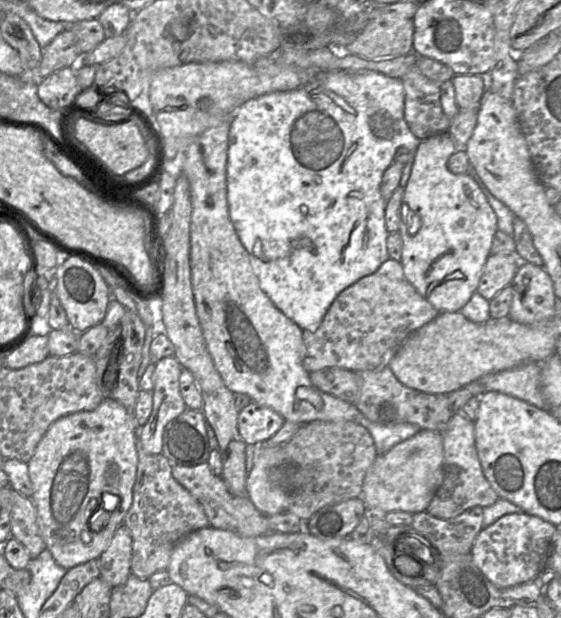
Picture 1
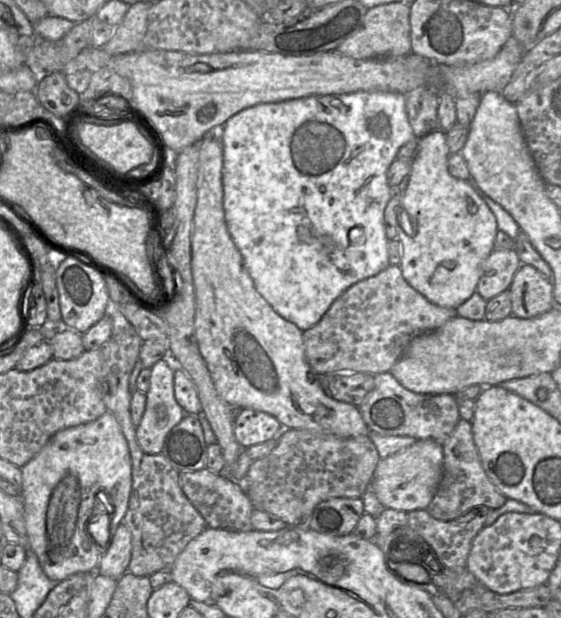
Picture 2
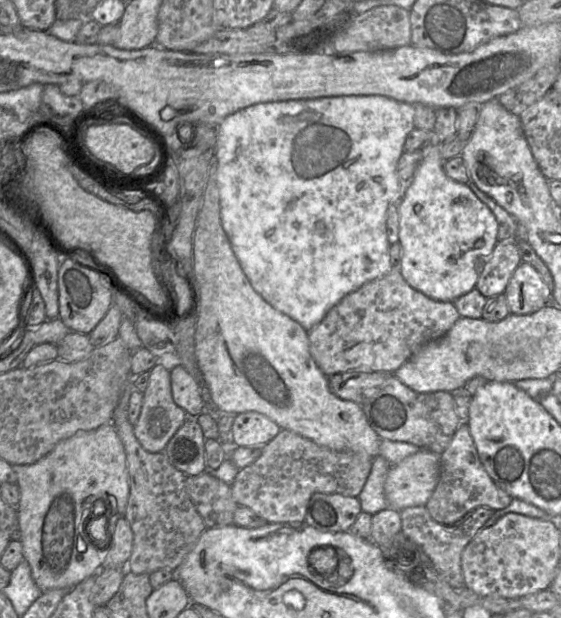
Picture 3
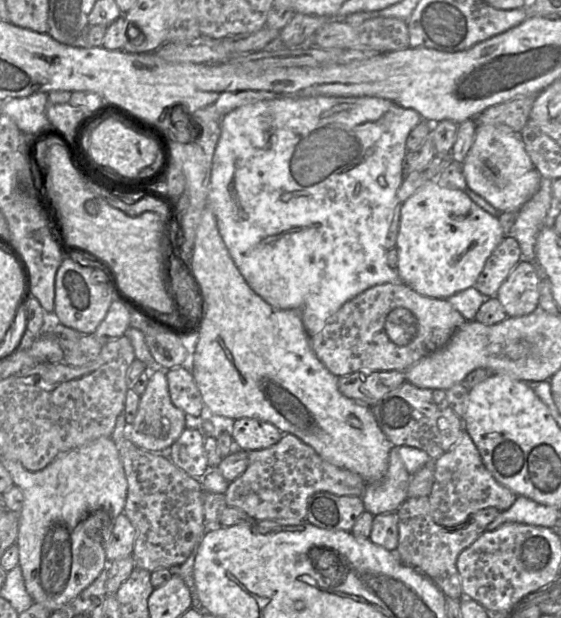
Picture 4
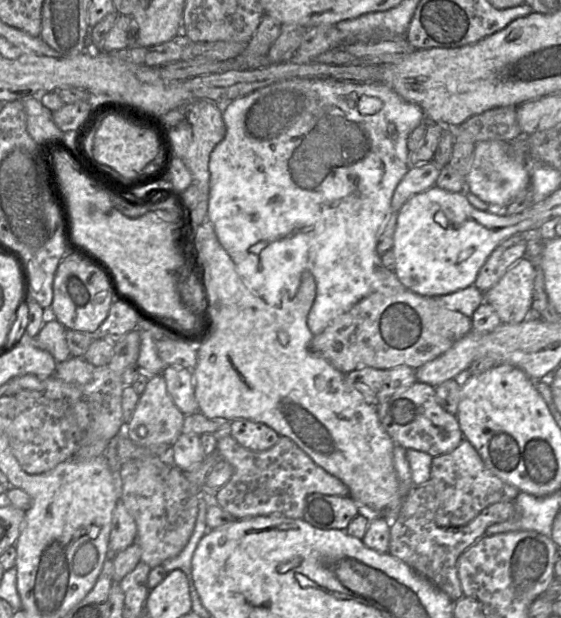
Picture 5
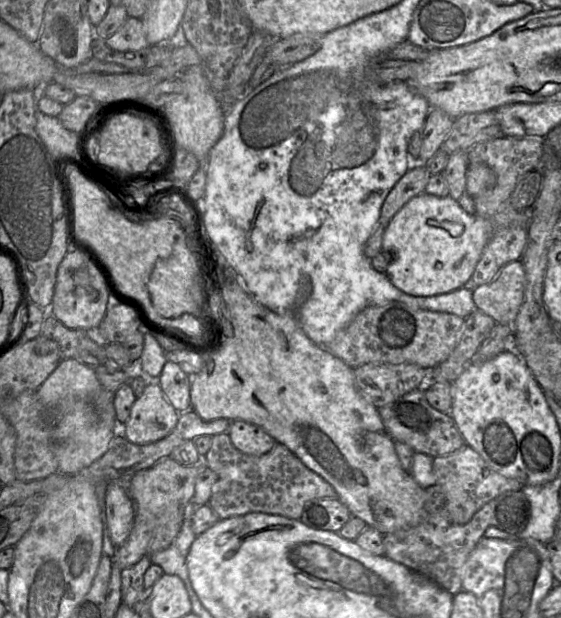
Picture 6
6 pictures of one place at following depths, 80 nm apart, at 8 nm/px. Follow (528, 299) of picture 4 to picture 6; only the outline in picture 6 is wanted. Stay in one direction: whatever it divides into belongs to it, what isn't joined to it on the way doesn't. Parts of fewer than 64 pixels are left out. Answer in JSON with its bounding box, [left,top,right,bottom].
[472,260,525,325]

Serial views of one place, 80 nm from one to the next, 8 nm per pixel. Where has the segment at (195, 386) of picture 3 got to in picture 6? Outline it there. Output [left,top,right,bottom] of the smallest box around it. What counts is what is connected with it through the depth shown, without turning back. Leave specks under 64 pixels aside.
[158,360,192,413]

